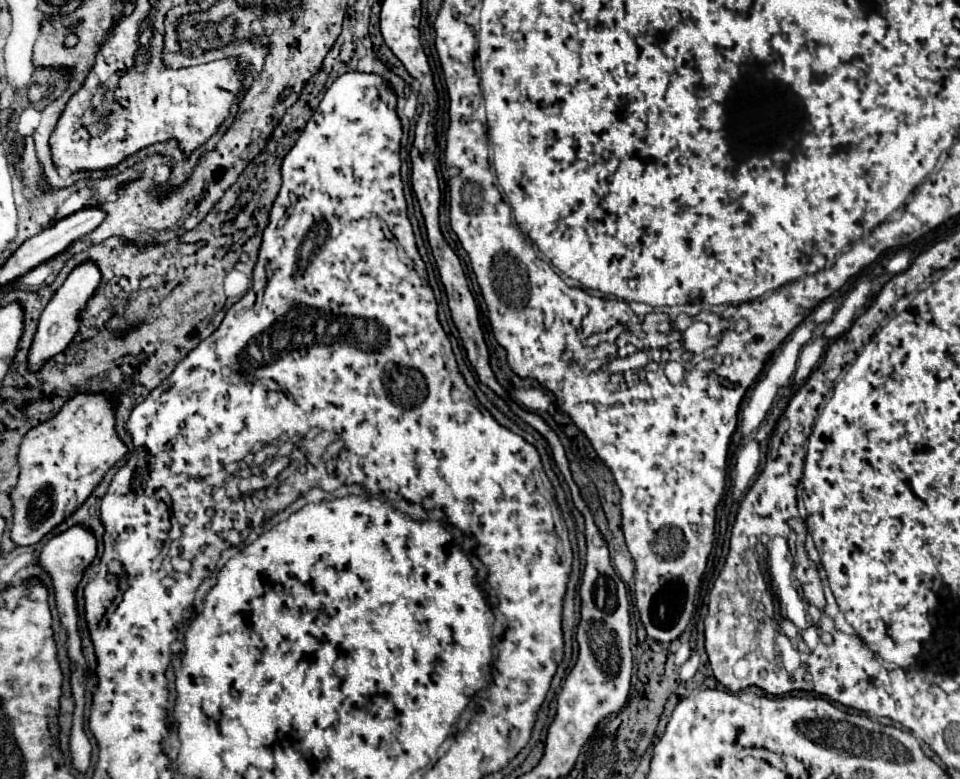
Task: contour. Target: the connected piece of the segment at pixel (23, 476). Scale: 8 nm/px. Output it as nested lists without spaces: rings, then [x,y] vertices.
[[[80,392],[56,416],[26,432],[20,452],[20,478],[10,492],[14,520],[10,538],[18,546],[42,540],[92,494],[104,474],[128,452],[116,432],[118,398],[108,392]]]

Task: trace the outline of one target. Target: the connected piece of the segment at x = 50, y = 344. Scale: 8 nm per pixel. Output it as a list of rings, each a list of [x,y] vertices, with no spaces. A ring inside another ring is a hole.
[[[94,260],[80,262],[68,274],[66,282],[58,288],[56,296],[48,302],[48,306],[44,308],[44,312],[40,316],[36,336],[34,336],[30,352],[28,352],[28,370],[30,372],[38,372],[50,358],[54,358],[56,354],[66,350],[66,346],[74,340],[74,336],[78,334],[80,320],[82,320],[82,314],[86,310],[86,304],[96,294],[98,286],[100,286],[100,280],[102,280],[102,274],[100,274],[100,268],[98,268],[98,264]]]

